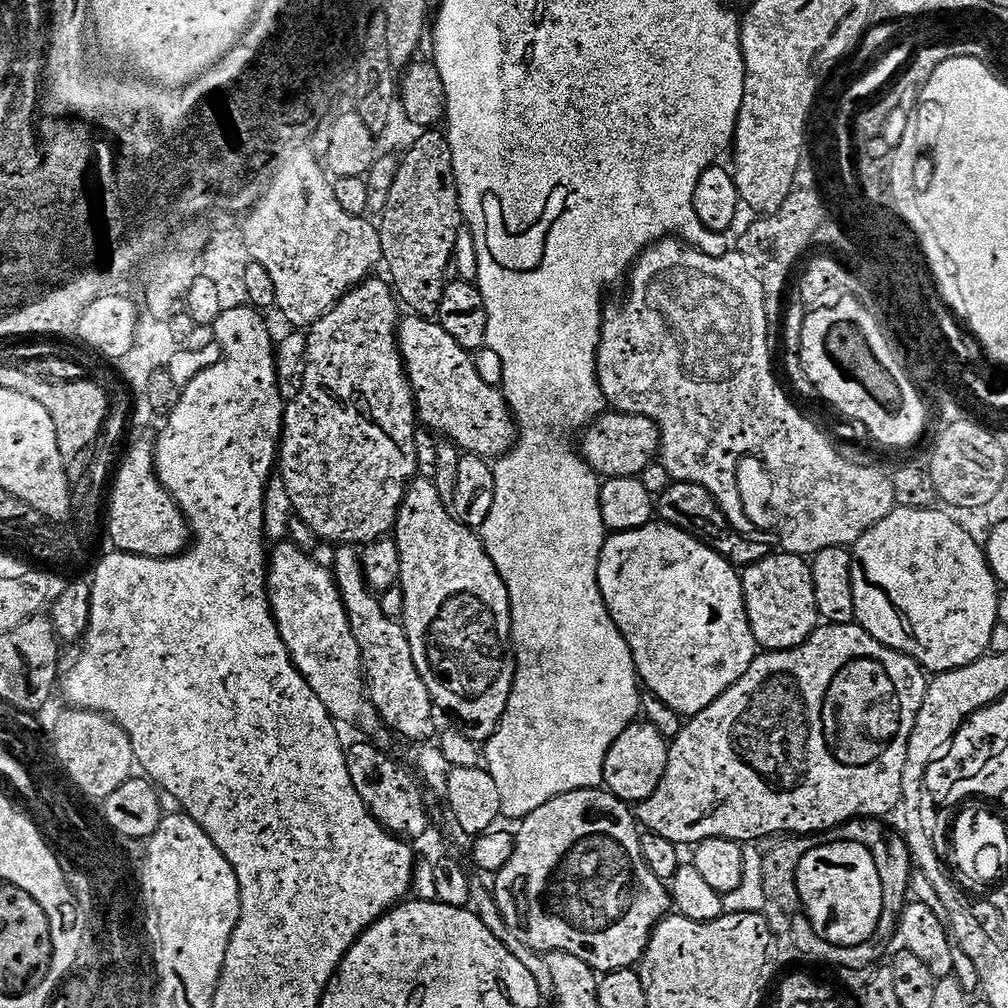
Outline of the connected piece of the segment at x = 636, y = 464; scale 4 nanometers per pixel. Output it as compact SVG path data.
M608 410L608 413L597 415L590 424L583 429L584 434L584 452L582 451L582 459L597 477L615 478L617 476L639 477L640 472L644 472L648 468L648 463L654 460L654 425L651 420L647 420L645 416L634 416L627 412L617 412Z

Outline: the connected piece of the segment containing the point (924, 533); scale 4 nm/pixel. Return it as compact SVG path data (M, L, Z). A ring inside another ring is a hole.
M895 507L890 515L856 539L850 548L850 607L855 623L872 639L907 656L923 671L925 668L928 674L939 674L970 666L970 662L981 660L991 649L988 647L996 632L998 581L987 563L981 562L981 549L970 534L964 533L942 511L933 508Z

